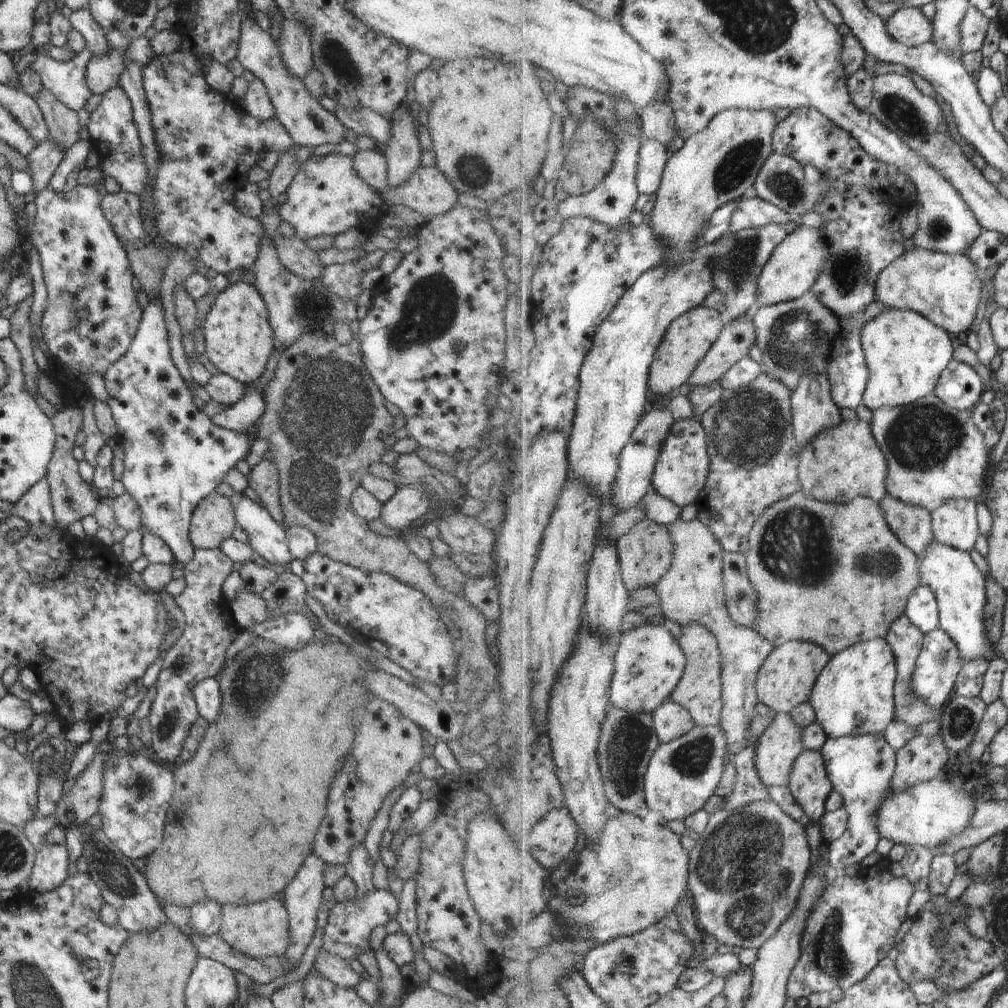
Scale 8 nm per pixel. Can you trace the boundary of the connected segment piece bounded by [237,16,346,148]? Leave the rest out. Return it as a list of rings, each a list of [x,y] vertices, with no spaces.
[[[243,16],[237,60],[245,71],[264,82],[275,109],[275,118],[299,148],[317,147],[322,144],[336,145],[338,142],[345,141],[346,128],[331,112],[326,111],[316,99],[308,94],[303,80],[290,76],[284,70],[275,40],[271,38],[269,31],[262,30],[250,16]]]

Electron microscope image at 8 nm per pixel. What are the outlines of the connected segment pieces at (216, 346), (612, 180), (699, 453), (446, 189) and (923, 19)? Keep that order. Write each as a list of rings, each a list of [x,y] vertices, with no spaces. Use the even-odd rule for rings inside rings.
[[[235,283],[216,296],[204,320],[202,332],[208,359],[220,372],[244,385],[252,384],[262,376],[276,344],[268,322],[268,308],[250,283]]]
[[[617,98],[618,111],[620,118],[619,131],[614,135],[619,142],[619,156],[616,160],[614,170],[604,180],[598,188],[586,195],[576,195],[567,198],[560,204],[561,218],[586,217],[594,221],[600,221],[610,228],[624,228],[630,226],[630,216],[632,211],[636,210],[636,200],[640,198],[640,190],[637,184],[637,175],[639,172],[640,152],[643,148],[645,133],[643,132],[643,123],[640,116],[640,109],[630,100]]]
[[[700,419],[679,420],[675,424],[654,476],[653,485],[661,496],[676,502],[682,508],[703,497],[713,465],[711,445],[708,444],[708,440],[707,429]]]
[[[419,166],[412,176],[388,190],[389,206],[403,205],[418,212],[427,222],[442,216],[458,204],[458,194],[445,175],[434,166]]]
[[[903,7],[899,9],[898,12],[892,16],[892,20],[888,20],[887,28],[893,38],[896,38],[896,40],[902,42],[902,44],[906,44],[906,46],[918,47],[935,41],[935,22],[929,20],[921,8],[918,7]]]

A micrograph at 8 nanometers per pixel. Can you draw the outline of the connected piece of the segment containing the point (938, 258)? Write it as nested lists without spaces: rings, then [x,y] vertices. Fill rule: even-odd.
[[[916,247],[908,250],[880,276],[879,284],[876,284],[878,300],[890,307],[918,312],[950,333],[969,333],[982,300],[984,277],[977,269],[970,254],[954,256]]]

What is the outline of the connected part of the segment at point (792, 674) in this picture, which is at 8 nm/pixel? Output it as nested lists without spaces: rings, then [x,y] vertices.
[[[796,640],[776,647],[759,675],[758,692],[761,703],[774,708],[778,713],[789,715],[802,704],[811,703],[816,684],[828,664],[831,664],[832,658],[833,654],[830,656],[826,648],[812,642]]]

